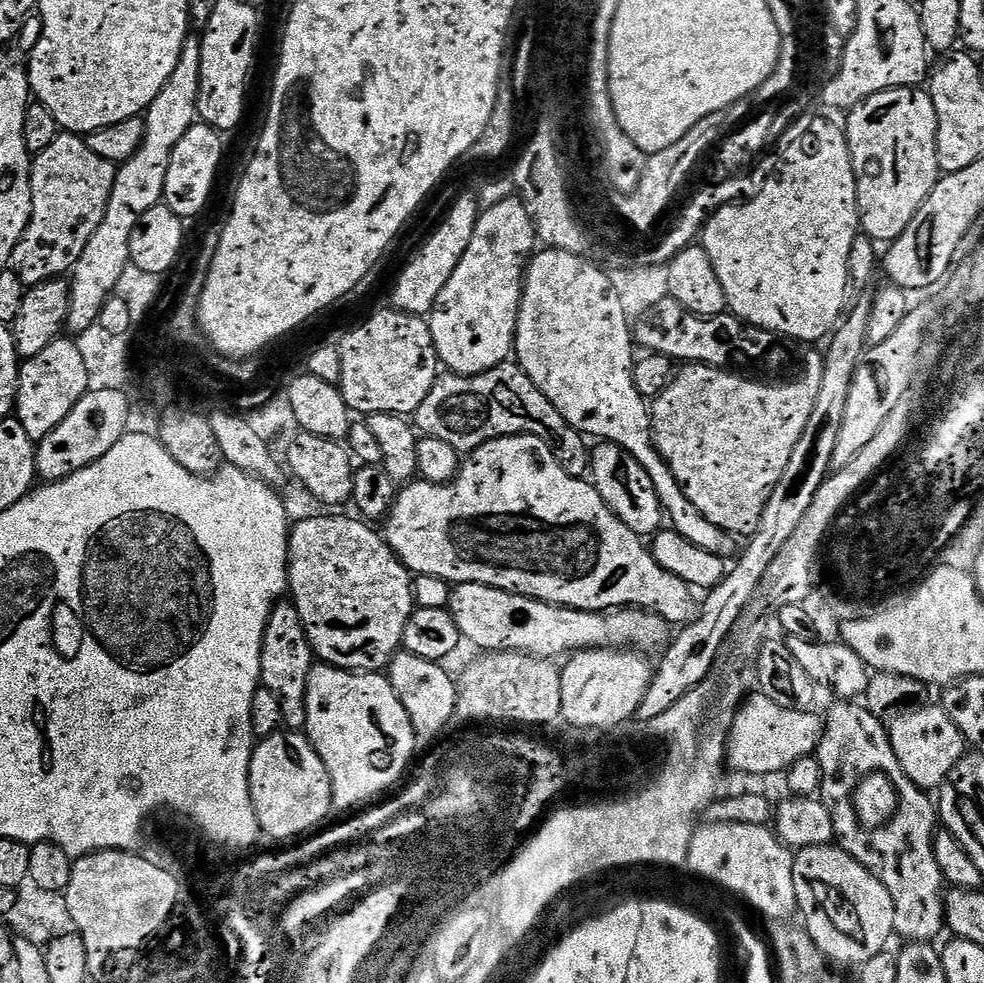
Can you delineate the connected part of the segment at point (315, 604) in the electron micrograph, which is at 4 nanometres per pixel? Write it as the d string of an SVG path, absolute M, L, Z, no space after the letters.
M328 514L332 516L312 516L309 520L300 520L291 525L288 534L288 586L290 589L291 603L295 604L300 622L303 624L308 641L312 647L315 659L325 664L332 665L333 668L343 668L346 672L380 672L387 669L391 664L393 656L401 651L404 643L404 631L406 622L414 611L414 601L412 598L413 573L404 567L398 557L392 552L387 539L375 532L375 527L369 526L363 519L355 518L351 520L348 516L336 516L340 514Z

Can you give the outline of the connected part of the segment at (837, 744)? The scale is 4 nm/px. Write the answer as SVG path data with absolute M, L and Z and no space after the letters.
M836 702L836 705L829 710L828 716L824 720L824 733L820 735L820 745L815 750L816 761L822 766L822 782L818 799L826 806L826 810L830 810L830 818L834 822L834 840L839 847L844 849L846 854L850 854L856 861L866 870L870 870L870 874L874 874L874 878L878 878L878 882L882 882L882 886L886 886L886 894L890 894L890 902L894 902L894 933L897 937L901 936L901 941L911 943L927 943L935 941L935 936L945 931L946 917L944 914L944 898L946 895L946 881L942 870L938 866L938 858L934 858L934 846L932 838L938 831L938 808L927 791L919 788L907 774L902 770L902 766L898 762L898 754L894 754L894 746L888 737L888 728L885 721L874 718L874 714L870 714L870 710L865 708L860 702Z

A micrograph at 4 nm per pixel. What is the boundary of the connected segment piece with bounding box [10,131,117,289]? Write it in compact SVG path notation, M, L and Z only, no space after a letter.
M61 131L46 150L35 153L32 161L32 213L30 222L18 242L12 255L10 271L22 278L25 289L38 286L47 280L59 280L67 277L82 258L82 250L86 250L86 242L94 238L94 230L98 230L102 218L106 218L106 206L110 202L110 194L114 190L114 178L117 165L106 158L98 158L94 150L90 150L87 139L83 135Z

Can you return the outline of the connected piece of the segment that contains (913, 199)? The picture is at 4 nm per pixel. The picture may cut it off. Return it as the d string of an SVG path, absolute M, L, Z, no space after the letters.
M920 86L891 88L855 105L847 116L846 135L856 175L860 227L863 235L871 236L873 241L891 242L910 226L942 175L934 102Z

